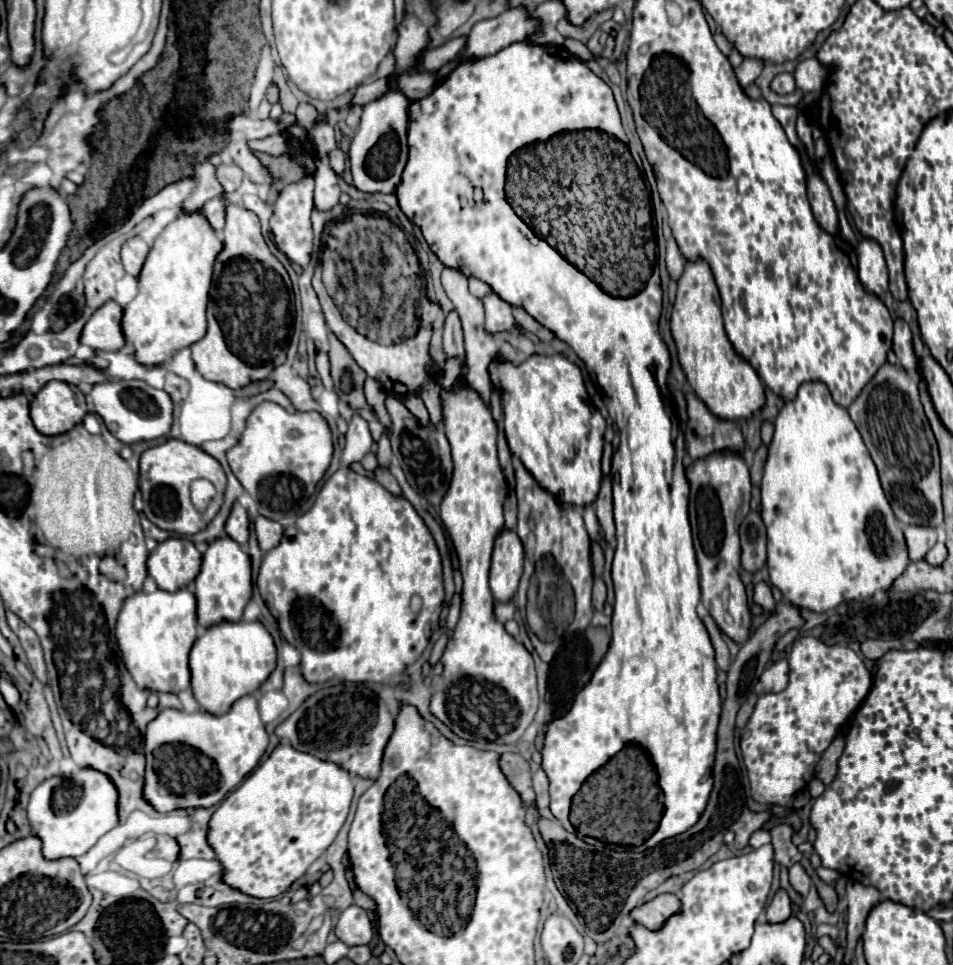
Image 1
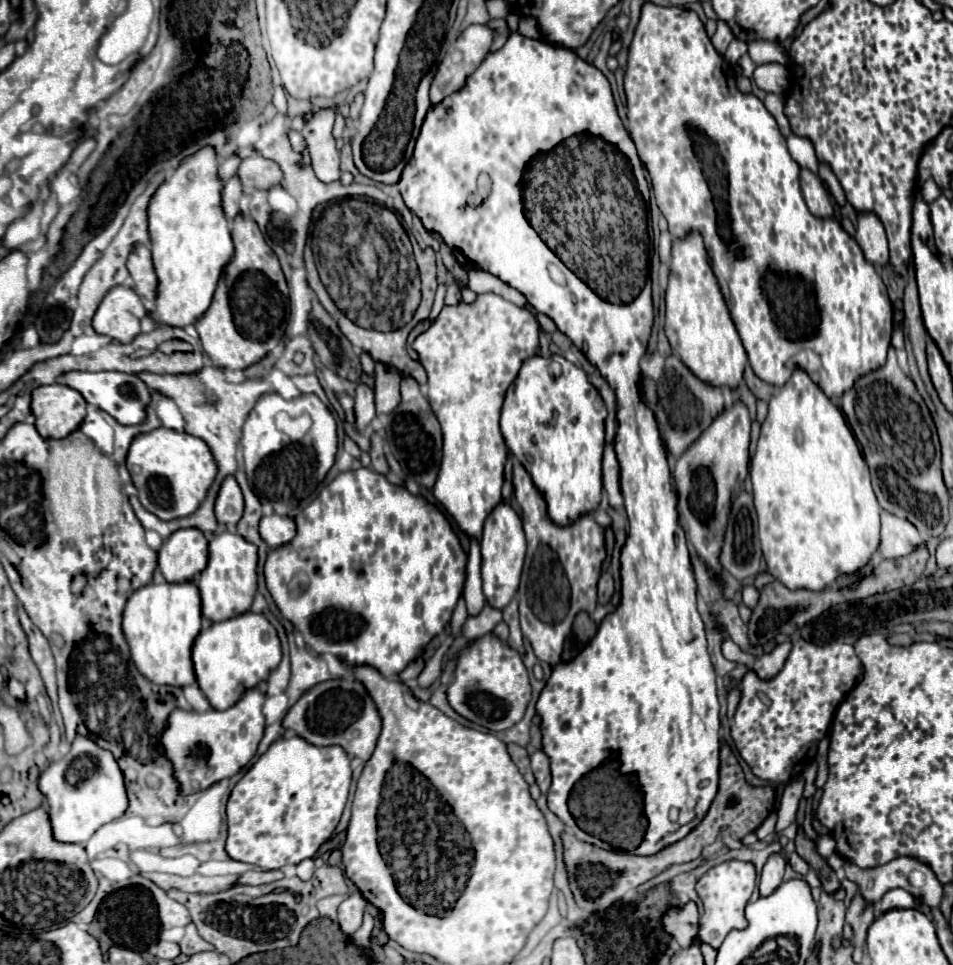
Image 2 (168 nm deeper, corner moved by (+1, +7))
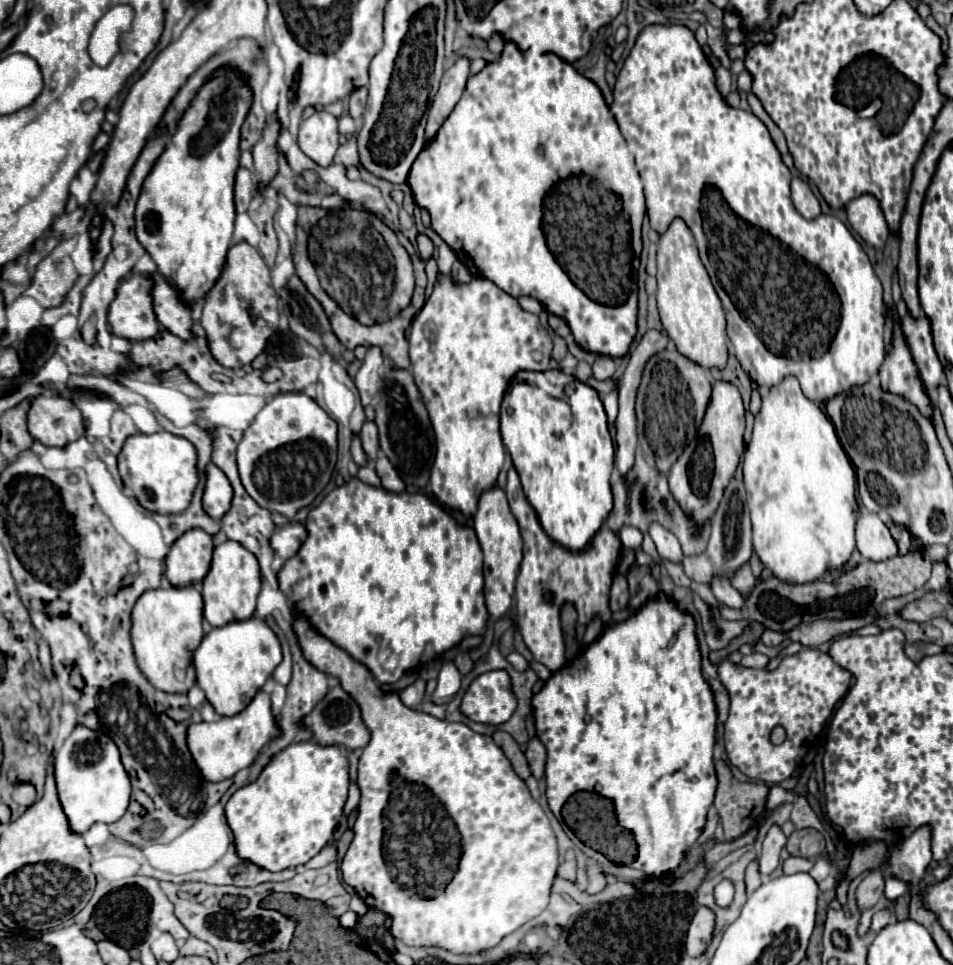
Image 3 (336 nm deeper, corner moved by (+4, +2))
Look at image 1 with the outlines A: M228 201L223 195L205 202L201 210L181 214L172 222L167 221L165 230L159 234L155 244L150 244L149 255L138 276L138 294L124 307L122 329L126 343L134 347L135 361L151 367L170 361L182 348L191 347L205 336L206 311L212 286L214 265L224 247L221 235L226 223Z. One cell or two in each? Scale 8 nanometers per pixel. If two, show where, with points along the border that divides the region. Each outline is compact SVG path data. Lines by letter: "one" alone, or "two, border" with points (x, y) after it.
A: two, border (202, 209), (201, 212), (208, 224), (220, 236)

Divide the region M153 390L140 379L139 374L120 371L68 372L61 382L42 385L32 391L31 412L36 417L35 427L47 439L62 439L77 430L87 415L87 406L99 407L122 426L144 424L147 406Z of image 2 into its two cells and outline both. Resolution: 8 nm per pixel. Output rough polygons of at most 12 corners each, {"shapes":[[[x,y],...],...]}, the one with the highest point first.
{"shapes":[[[65,373],[79,391],[122,426],[141,425],[153,390],[139,374]],[[61,382],[31,394],[35,427],[47,439],[77,430],[87,406]]]}

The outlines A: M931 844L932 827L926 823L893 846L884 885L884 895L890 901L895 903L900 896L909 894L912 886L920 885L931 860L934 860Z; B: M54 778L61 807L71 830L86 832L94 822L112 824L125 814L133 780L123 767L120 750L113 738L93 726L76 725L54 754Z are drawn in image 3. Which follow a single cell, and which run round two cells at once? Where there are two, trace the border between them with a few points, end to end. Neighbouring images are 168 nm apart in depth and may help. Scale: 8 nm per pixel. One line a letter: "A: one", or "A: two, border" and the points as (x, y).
A: two, border (887, 874), (900, 877), (912, 885)
B: one

